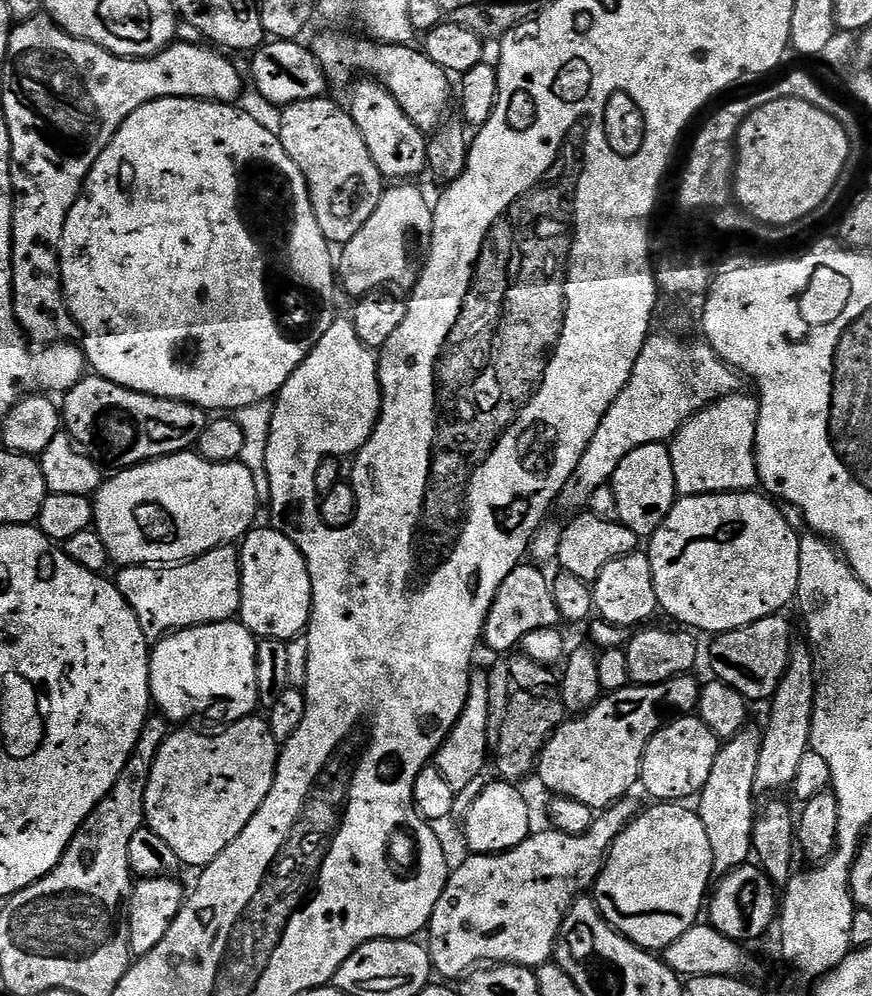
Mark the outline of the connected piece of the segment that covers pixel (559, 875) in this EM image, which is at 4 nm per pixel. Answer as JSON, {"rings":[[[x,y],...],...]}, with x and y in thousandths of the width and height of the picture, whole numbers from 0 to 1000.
{"rings":[[[725,802],[708,803],[698,811],[692,812],[680,822],[677,833],[667,837],[615,833],[585,853],[568,855],[564,859],[541,857],[536,860],[538,863],[530,864],[524,871],[522,868],[489,933],[489,951],[499,979],[528,982],[538,974],[558,968],[592,968],[596,972],[614,974],[620,968],[630,967],[634,963],[638,943],[651,911],[682,889],[697,852],[734,818],[736,808]]]}

